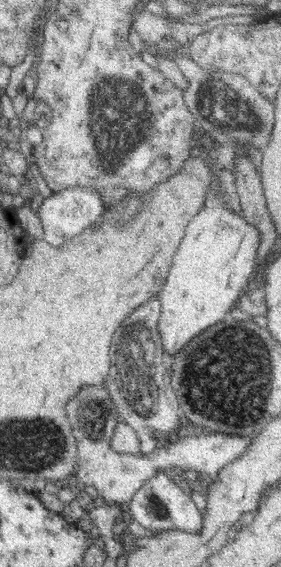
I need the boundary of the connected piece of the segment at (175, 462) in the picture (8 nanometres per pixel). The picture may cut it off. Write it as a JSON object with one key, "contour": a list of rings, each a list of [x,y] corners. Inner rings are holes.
{"contour":[[[86,386],[81,388],[79,396],[73,396],[67,404],[69,427],[76,438],[77,457],[75,474],[82,486],[94,487],[108,504],[129,504],[133,496],[158,473],[176,470],[198,473],[200,476],[211,478],[216,476],[221,468],[241,457],[245,448],[251,444],[251,438],[237,438],[229,434],[209,434],[195,438],[176,439],[169,445],[164,445],[149,456],[131,455],[114,452],[111,443],[113,430],[121,420],[119,411],[113,400],[103,388]],[[71,410],[71,412],[69,412]]]}

